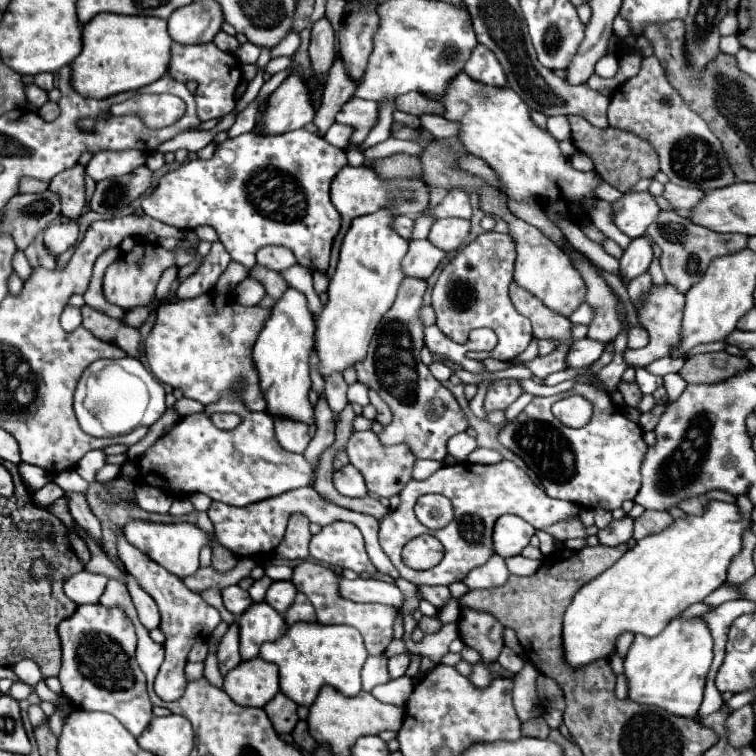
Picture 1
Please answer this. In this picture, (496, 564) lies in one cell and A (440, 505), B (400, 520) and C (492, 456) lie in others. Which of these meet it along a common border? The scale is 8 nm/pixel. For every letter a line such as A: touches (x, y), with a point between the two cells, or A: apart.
A: apart
B: touches (477, 566)
C: apart

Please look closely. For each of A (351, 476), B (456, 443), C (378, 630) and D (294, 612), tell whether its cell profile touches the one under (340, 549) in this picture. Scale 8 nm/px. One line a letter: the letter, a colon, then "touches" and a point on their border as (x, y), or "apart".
A: apart
B: apart
C: touches (325, 565)
D: apart

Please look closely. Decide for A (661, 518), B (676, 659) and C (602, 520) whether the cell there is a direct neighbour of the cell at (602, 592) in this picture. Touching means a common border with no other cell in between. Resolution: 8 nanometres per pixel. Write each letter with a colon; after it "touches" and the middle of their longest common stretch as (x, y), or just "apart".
A: touches (658, 531)
B: touches (660, 631)
C: apart

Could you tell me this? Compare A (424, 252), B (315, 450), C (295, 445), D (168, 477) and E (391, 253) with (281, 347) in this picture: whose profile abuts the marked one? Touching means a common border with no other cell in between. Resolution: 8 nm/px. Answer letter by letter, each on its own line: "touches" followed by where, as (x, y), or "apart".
A: apart
B: touches (314, 416)
C: touches (294, 421)
D: touches (269, 415)
E: touches (314, 333)

